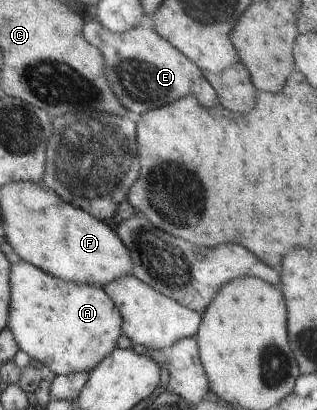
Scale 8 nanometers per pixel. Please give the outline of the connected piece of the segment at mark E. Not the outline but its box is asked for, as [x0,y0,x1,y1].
[84,20,216,115]

